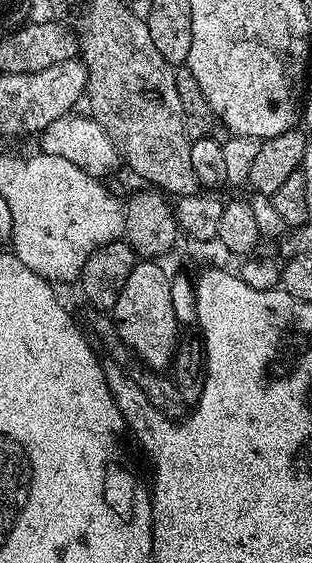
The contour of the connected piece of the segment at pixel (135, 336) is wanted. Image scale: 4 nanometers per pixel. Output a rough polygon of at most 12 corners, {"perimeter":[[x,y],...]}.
{"perimeter":[[136,260],[115,330],[146,368],[175,361],[172,278]]}

